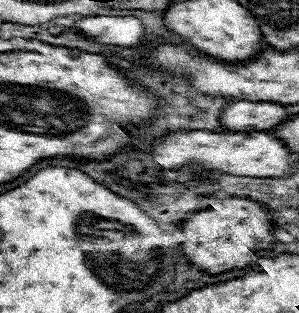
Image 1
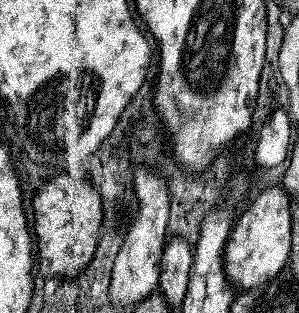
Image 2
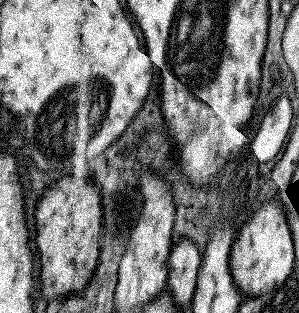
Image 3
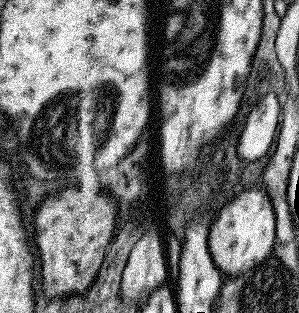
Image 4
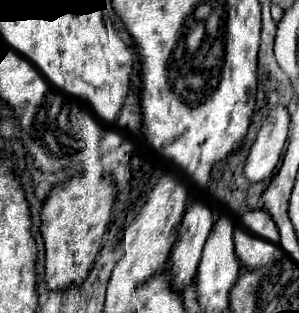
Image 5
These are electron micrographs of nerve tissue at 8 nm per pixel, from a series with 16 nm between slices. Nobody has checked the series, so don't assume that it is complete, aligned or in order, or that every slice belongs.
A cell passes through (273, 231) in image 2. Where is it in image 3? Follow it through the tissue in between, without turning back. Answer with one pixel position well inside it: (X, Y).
(264, 257)

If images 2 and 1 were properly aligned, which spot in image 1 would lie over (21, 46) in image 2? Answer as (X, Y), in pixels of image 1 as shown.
(65, 305)

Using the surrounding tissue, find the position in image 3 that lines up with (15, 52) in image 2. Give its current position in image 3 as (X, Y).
(21, 67)

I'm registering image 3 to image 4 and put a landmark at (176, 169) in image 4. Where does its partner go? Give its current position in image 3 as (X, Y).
(204, 185)

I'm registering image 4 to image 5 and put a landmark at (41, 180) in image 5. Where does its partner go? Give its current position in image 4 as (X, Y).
(32, 189)

